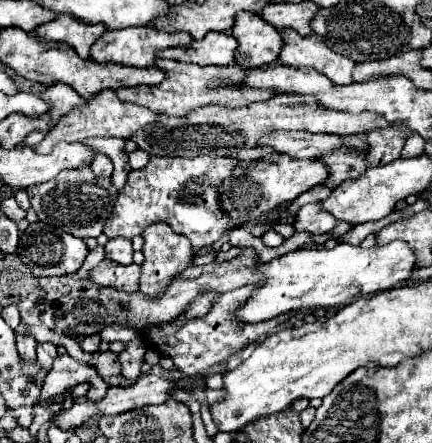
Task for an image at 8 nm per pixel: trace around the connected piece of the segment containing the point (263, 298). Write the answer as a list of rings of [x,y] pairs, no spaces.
[[[402,240],[372,248],[352,246],[344,242],[332,250],[302,248],[296,252],[288,252],[268,264],[262,264],[258,268],[258,272],[264,274],[260,288],[242,308],[238,308],[234,316],[240,322],[262,322],[294,308],[344,306],[360,296],[372,296],[380,290],[388,290],[400,282],[410,280],[414,268],[416,254]]]

